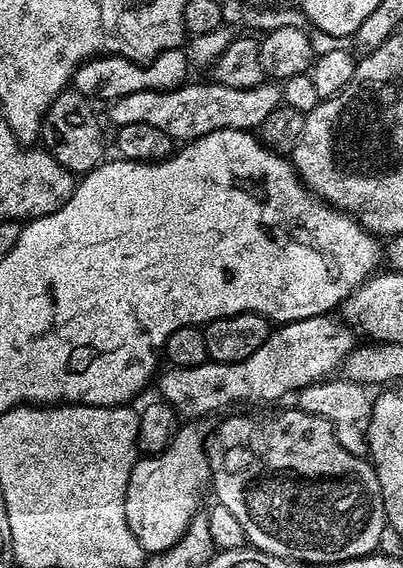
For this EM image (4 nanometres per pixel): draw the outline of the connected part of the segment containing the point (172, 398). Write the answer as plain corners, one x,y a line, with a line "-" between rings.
332,315
289,321
273,328
266,343
262,343
262,347
258,347
254,355
238,363
222,363
209,359
198,367
165,368
165,373
159,374
159,396
181,418
200,419
196,417
216,413
235,401
276,401
287,393
296,395
307,385
325,380
341,368
353,351
352,336
354,337
353,330
343,320

